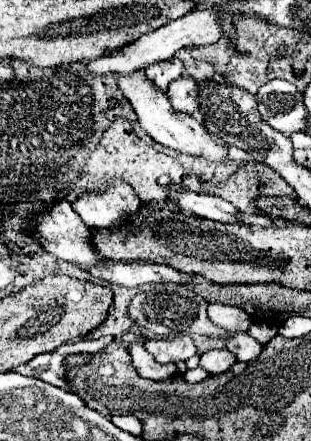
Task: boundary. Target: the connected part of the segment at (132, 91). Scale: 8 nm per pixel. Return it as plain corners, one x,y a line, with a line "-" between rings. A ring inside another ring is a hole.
136,72
136,74
130,74
130,76
120,76
118,86
120,86
122,94
130,100
130,104
132,104
136,116
138,116
138,124
142,126
142,130
148,132
150,138
154,138
156,142
160,142
160,144
164,144
172,150
178,150
182,154
190,154
194,158
204,158
204,160
212,160
212,162
220,162
220,164
230,162
230,156
228,156
230,146
226,142
222,142
220,138
216,138
214,134
210,134
192,116
174,110
168,96
158,92
156,86
150,80
146,80
144,72

